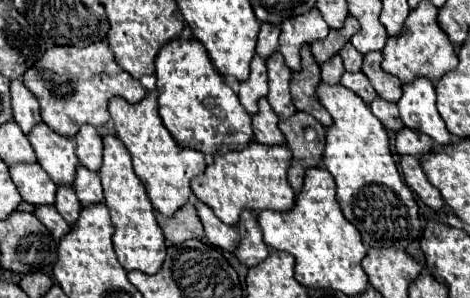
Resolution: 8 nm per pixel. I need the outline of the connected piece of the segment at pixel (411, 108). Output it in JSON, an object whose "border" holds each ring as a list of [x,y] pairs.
{"border":[[[417,77],[415,81],[405,83],[397,107],[405,127],[429,135],[439,145],[445,145],[453,139],[435,107],[435,87],[427,77]]]}

